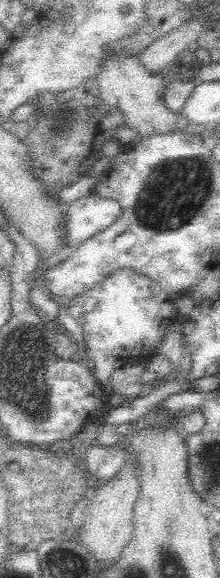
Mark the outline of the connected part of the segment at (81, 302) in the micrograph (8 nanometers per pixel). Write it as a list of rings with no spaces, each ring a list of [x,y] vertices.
[[[130,267],[112,271],[108,277],[100,279],[94,287],[79,294],[71,301],[68,313],[82,326],[86,346],[90,350],[88,364],[94,374],[97,387],[106,396],[113,393],[110,379],[113,371],[132,358],[141,361],[148,357],[149,355],[143,354],[143,348],[148,342],[156,342],[162,327],[171,323],[176,316],[175,307],[168,294],[161,287],[156,287],[156,283],[148,275],[144,275],[141,271],[134,271]]]

